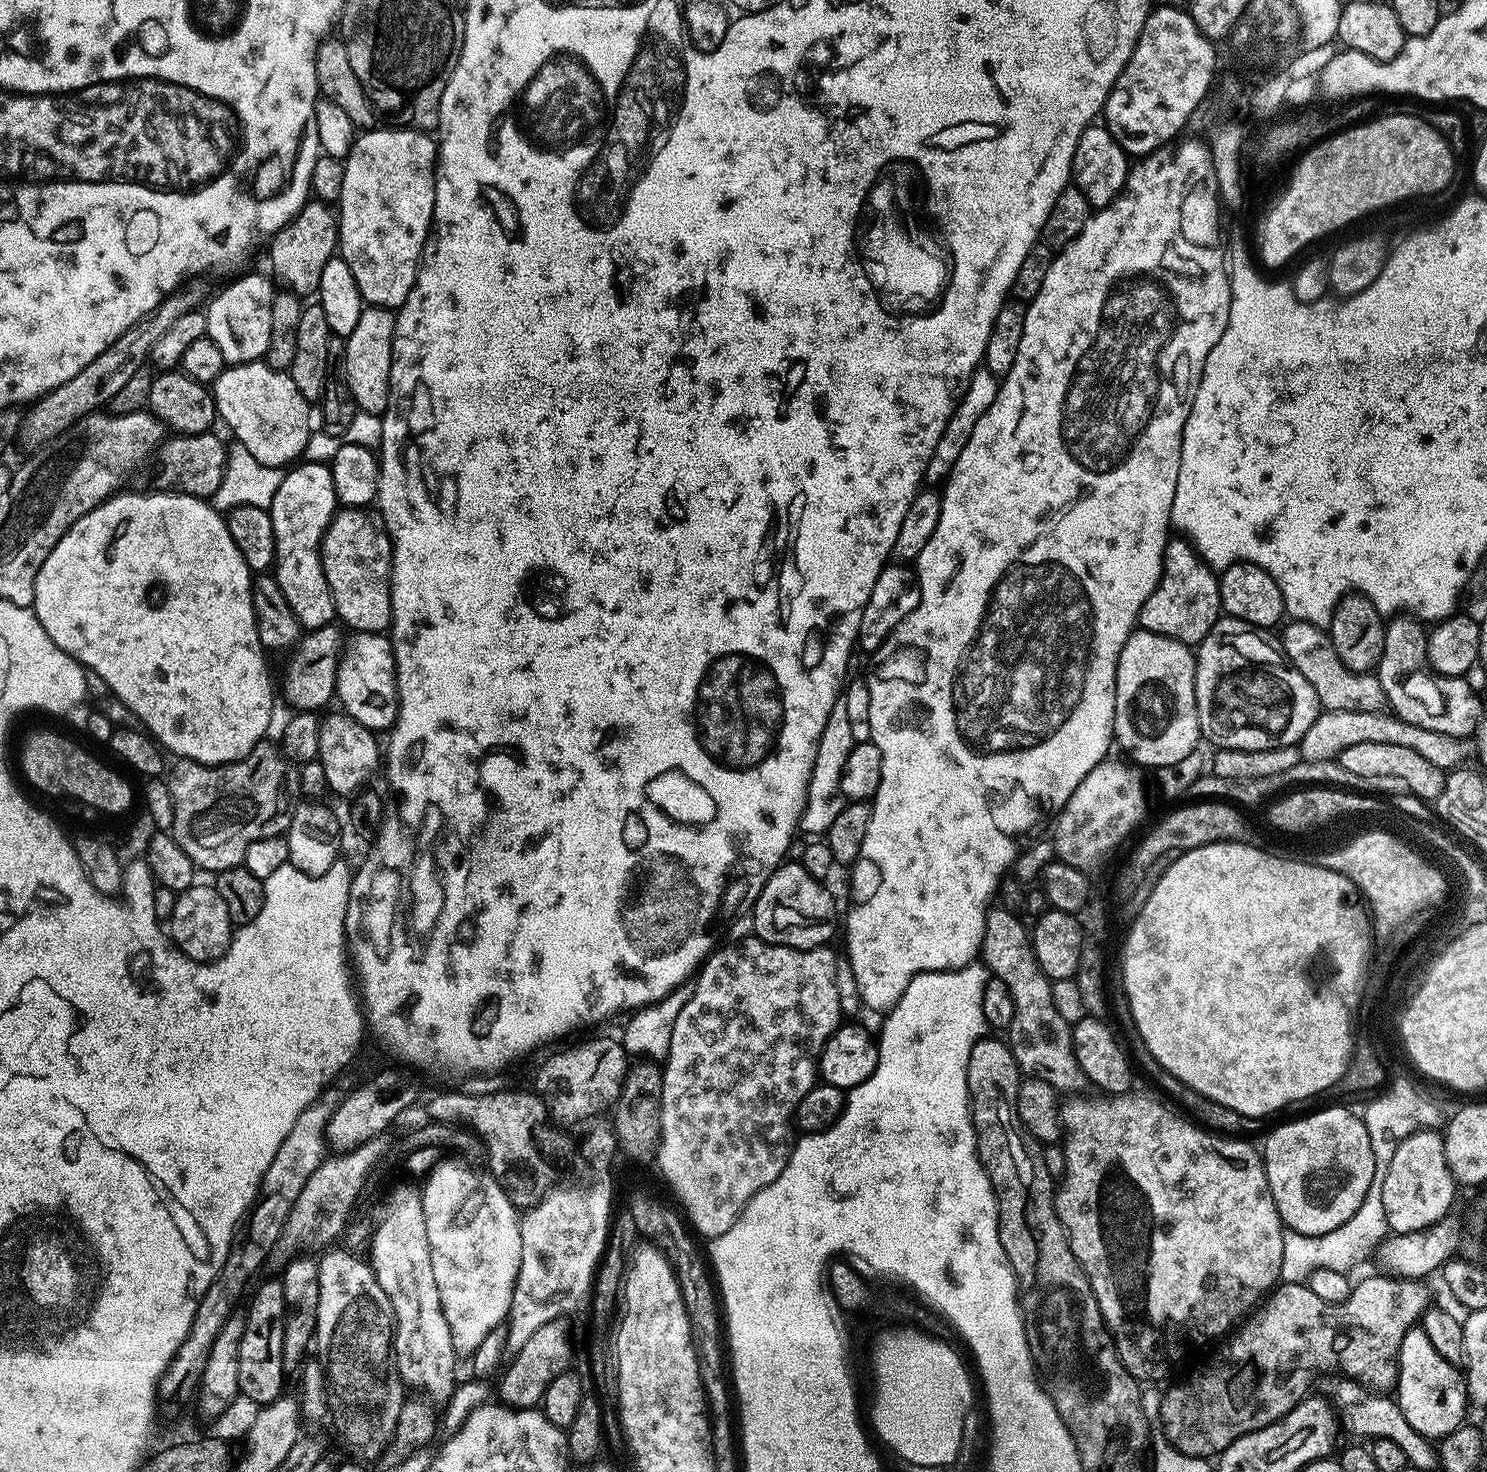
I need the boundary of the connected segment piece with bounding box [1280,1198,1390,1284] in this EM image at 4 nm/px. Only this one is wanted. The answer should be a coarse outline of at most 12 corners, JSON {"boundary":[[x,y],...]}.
{"boundary":[[1363,1199],[1327,1234],[1285,1229],[1280,1280],[1350,1274],[1389,1234],[1383,1201]]}

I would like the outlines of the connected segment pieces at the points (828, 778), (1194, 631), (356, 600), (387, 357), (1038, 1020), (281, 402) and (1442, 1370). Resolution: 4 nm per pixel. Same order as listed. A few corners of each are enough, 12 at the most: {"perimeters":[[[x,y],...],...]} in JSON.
{"perimeters":[[[846,702],[826,718],[799,831],[820,838],[842,814],[856,744]],[[1169,539],[1139,627],[1198,646],[1221,619],[1220,581]],[[341,507],[320,557],[353,633],[392,622],[392,539],[379,511]],[[365,307],[346,337],[344,373],[357,409],[390,402],[391,308]],[[989,907],[984,967],[1006,982],[1014,1018],[1006,1043],[1028,1046],[1072,1040],[1054,1007],[1052,981],[1034,958],[1019,915]],[[267,362],[225,367],[217,417],[266,466],[304,455],[310,401]],[[1423,1327],[1402,1338],[1394,1399],[1423,1436],[1465,1423],[1461,1369]]]}

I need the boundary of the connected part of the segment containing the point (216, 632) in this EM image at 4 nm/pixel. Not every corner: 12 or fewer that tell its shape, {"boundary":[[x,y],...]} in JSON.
{"boundary":[[125,491],[36,623],[173,757],[272,724],[254,574],[207,499]]}

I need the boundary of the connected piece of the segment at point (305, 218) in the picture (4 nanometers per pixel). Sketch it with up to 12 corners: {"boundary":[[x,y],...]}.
{"boundary":[[309,199],[271,237],[272,268],[301,298],[338,252],[338,216]]}

